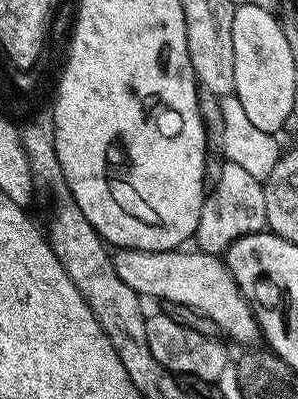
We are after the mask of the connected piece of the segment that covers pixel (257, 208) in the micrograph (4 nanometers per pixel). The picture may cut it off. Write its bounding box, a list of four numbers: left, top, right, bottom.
[193,163,267,254]

